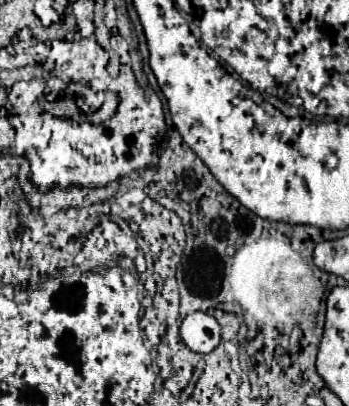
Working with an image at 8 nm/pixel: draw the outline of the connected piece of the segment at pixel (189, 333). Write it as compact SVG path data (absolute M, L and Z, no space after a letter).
M202 311L190 313L180 323L180 339L194 353L210 353L220 343L220 325Z

